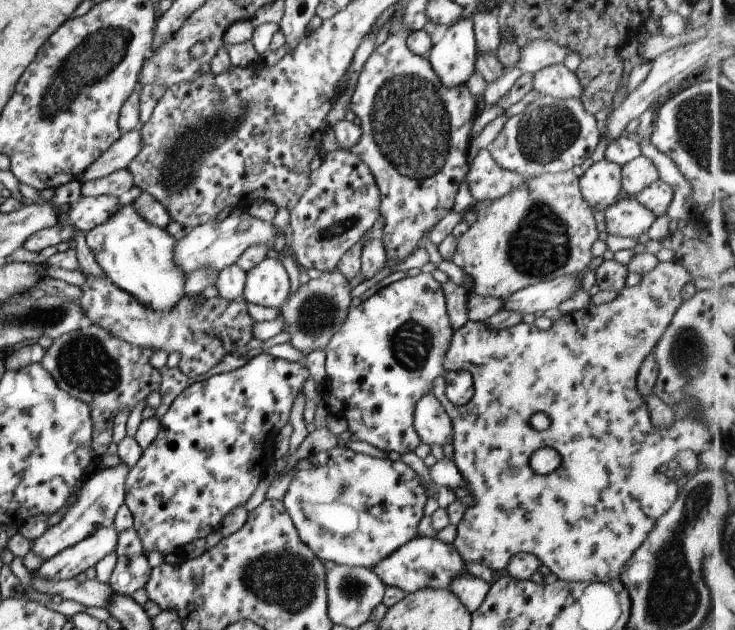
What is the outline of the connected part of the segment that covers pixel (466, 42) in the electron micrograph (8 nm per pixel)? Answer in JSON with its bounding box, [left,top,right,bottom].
[427,18,477,88]

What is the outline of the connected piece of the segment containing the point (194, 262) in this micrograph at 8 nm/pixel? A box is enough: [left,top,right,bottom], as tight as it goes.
[174,209,282,275]

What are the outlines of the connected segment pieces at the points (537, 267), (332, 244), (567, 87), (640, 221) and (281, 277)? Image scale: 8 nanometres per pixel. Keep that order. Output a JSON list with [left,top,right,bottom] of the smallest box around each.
[[453,170,602,298],[289,150,380,272],[533,64,582,100],[605,197,657,238],[243,258,290,308]]

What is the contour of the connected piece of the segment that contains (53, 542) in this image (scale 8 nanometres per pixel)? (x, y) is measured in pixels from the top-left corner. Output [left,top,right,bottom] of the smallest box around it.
[31,463,130,563]

